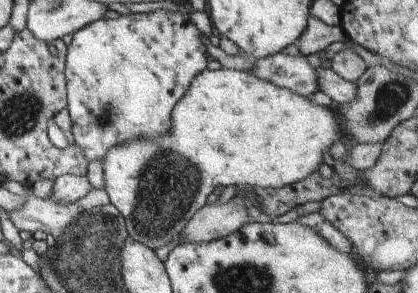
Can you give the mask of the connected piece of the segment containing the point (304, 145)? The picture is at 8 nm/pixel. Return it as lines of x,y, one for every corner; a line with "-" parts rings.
226,67
215,71
204,69
191,80
186,94
176,103
172,111
170,132
156,135
152,139
145,139
144,137
130,139
124,141
122,144
117,144
107,152
107,155
102,160
105,190
108,193
110,202
124,216
125,228
129,234
128,237
145,244
149,249
154,251
156,248
162,248
168,242
172,242
172,240
176,240
178,236
181,236
181,232
188,224
188,220
194,216
197,210
200,210
200,207
206,204
206,199
212,192
214,193
218,189
230,186
230,184
241,187
251,186
263,189
277,189
303,181
309,174
318,172
318,166
323,162
322,155
327,150
329,151
332,144
337,140
346,141
347,139
344,138
342,124
339,122
336,112
329,107
317,106
308,97
303,97
290,92
288,89
277,87
275,84
262,80
248,71
237,71

